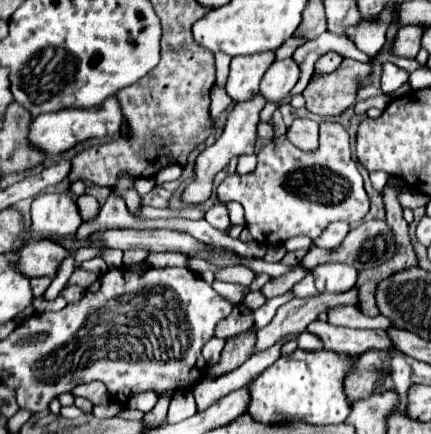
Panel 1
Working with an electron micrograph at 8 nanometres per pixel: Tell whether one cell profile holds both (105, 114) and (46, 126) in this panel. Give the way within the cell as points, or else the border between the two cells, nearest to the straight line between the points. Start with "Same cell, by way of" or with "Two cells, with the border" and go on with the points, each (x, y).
Same cell, by way of (65, 120)

